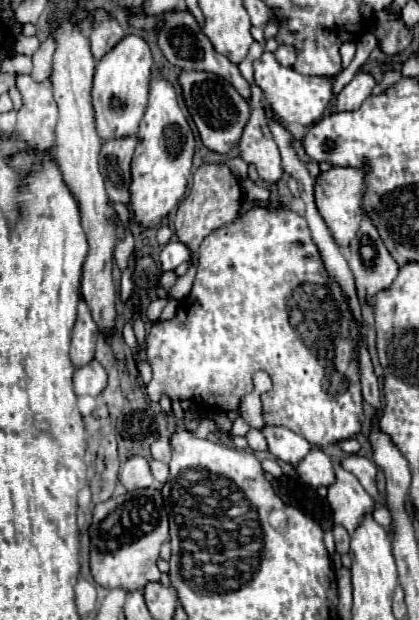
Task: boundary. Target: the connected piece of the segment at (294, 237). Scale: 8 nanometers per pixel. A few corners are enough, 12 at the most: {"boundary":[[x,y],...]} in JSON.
{"boundary":[[307,220],[199,246],[145,340],[161,394],[311,446],[363,426],[365,338]]}

